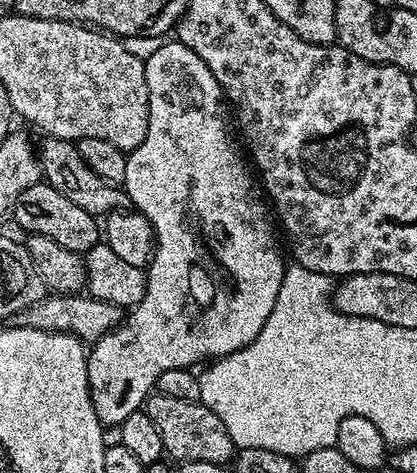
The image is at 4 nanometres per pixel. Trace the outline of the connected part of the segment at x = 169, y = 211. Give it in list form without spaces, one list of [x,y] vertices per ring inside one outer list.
[[[172,40],[172,42],[164,41],[156,50],[150,51],[146,55],[143,67],[149,88],[149,128],[143,143],[136,150],[127,154],[127,167],[122,185],[127,191],[130,203],[133,206],[135,204],[134,209],[138,213],[144,214],[155,229],[155,253],[145,270],[147,291],[134,309],[132,313],[134,315],[128,322],[126,319],[114,330],[98,339],[90,347],[87,356],[87,383],[91,389],[91,399],[99,421],[107,428],[118,428],[125,420],[125,416],[133,416],[133,412],[137,412],[146,403],[149,395],[156,389],[161,372],[169,372],[169,368],[181,368],[182,370],[195,368],[198,362],[206,363],[208,360],[218,360],[249,345],[261,332],[265,320],[269,320],[269,312],[273,312],[273,304],[277,300],[277,292],[281,288],[285,269],[285,261],[283,262],[278,248],[275,247],[275,238],[271,235],[270,224],[267,223],[268,203],[257,185],[256,175],[253,173],[244,151],[237,145],[236,135],[233,130],[233,135],[231,135],[231,130],[227,127],[229,110],[225,105],[223,89],[221,84],[217,84],[213,72],[209,72],[205,60],[201,60],[201,56],[197,56],[197,52],[193,52],[193,48],[189,48],[185,43]]]

